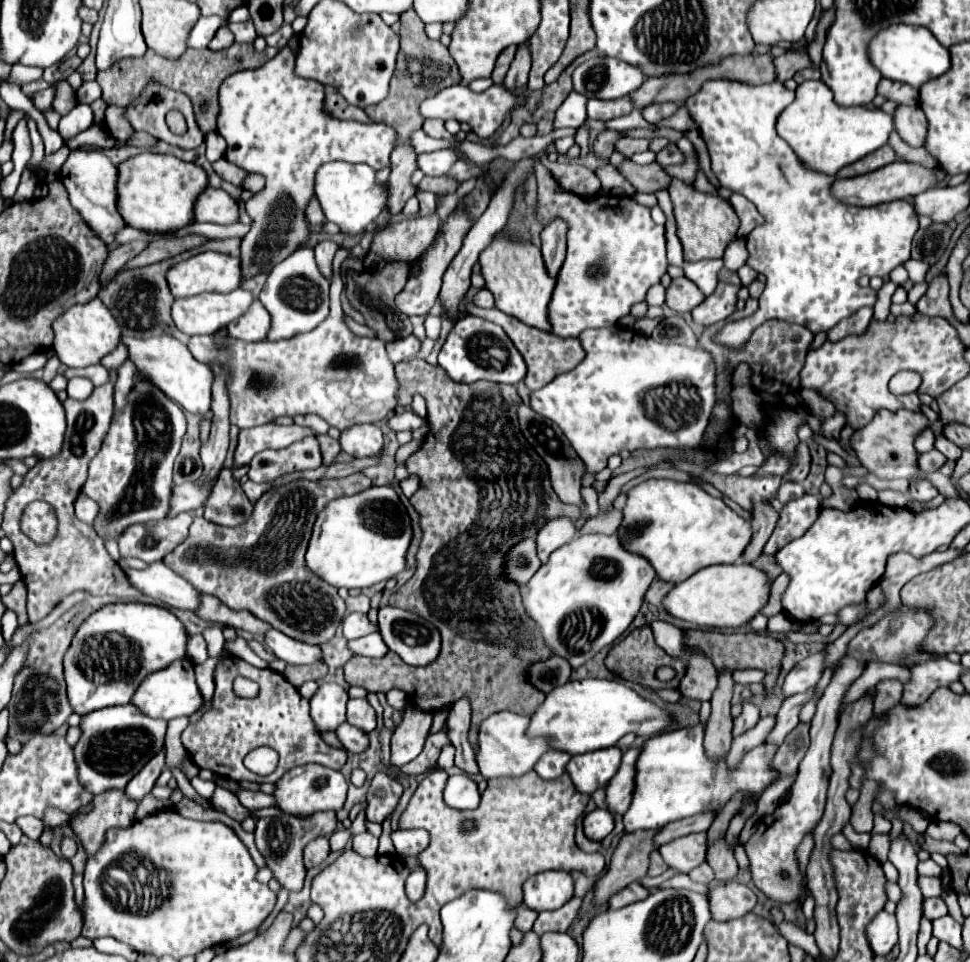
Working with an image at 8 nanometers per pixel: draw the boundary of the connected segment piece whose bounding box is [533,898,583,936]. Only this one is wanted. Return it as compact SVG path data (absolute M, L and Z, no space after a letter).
M571 898L565 906L561 906L559 910L551 910L551 912L541 912L539 918L535 920L533 932L535 934L545 934L545 932L567 932L569 924L573 922L579 906L581 906L581 898Z

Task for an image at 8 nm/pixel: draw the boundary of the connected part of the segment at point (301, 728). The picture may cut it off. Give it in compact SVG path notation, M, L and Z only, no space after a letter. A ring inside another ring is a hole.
M227 656L215 666L215 696L211 702L211 710L201 716L201 720L189 724L181 734L181 744L189 752L191 760L199 768L207 768L213 774L231 778L235 782L277 782L285 772L303 764L323 764L327 768L341 770L347 760L343 750L331 748L319 738L315 726L309 716L309 700L305 700L299 690L285 680L283 674L271 668L255 668L241 658ZM237 676L245 676L255 680L261 686L257 698L239 698L233 692L233 680ZM259 746L271 746L279 754L279 764L273 774L257 776L243 766L243 758Z

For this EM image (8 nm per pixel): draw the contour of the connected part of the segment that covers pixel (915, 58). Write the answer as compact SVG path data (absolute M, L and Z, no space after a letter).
M893 24L891 28L883 28L883 32L875 34L869 42L869 60L881 72L883 78L899 80L919 88L923 82L933 80L935 76L945 74L951 68L949 50L943 48L927 28L921 26L905 26Z

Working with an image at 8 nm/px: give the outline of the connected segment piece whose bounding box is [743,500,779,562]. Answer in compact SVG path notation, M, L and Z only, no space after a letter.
M755 500L755 504L753 504L753 520L751 520L751 524L753 524L753 540L751 540L751 544L747 546L747 550L743 554L745 562L753 562L763 552L763 546L769 540L777 520L779 520L779 512L771 504L767 504L763 500Z

